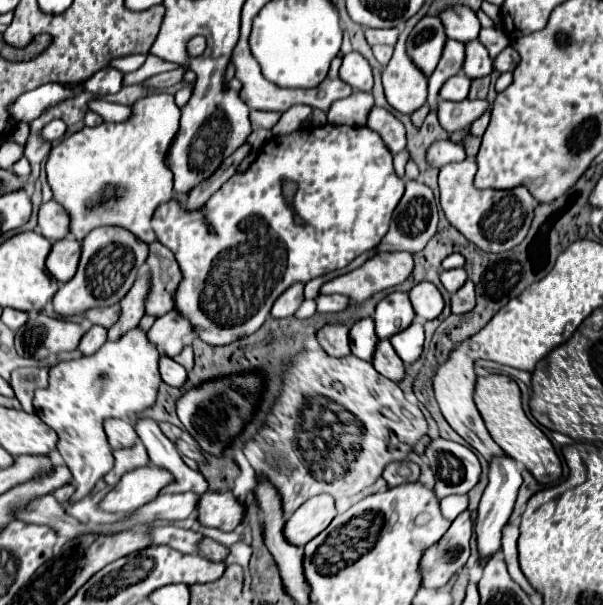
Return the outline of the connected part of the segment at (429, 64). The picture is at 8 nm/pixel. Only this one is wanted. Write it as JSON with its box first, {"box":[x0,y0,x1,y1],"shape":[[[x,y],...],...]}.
{"box":[406,17,446,77],"shape":[[[422,17],[406,39],[406,53],[412,63],[430,77],[440,61],[440,53],[444,49],[446,33],[438,21],[438,17]]]}

